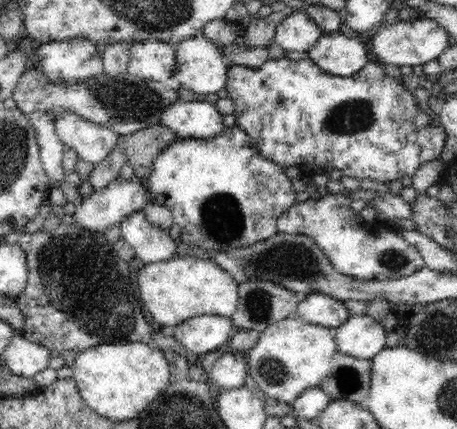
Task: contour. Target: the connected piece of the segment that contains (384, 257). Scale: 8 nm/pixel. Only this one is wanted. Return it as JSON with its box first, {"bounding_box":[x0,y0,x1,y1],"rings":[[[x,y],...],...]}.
{"bounding_box":[276,192,425,281],"rings":[[[329,192],[319,199],[309,198],[297,202],[279,217],[276,226],[278,233],[305,235],[313,239],[337,273],[363,281],[398,279],[417,273],[425,267],[419,250],[408,245],[399,231],[389,231],[384,235],[379,233],[379,225],[365,221],[351,208],[352,199],[345,192],[335,195]]]}

